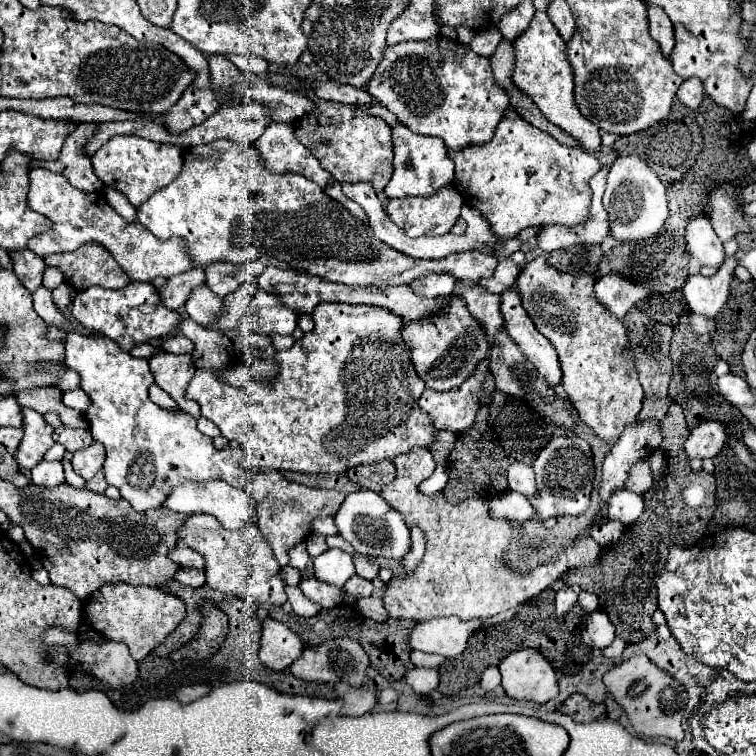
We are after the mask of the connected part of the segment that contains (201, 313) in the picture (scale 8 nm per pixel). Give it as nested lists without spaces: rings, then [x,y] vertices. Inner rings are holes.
[[[205,284],[197,286],[189,300],[185,302],[189,316],[199,324],[213,324],[217,314],[221,314],[221,298],[217,298]]]

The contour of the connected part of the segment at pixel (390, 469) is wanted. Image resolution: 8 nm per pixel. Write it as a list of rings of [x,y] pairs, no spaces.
[[[385,460],[385,462],[375,462],[375,464],[363,464],[363,466],[355,466],[347,472],[347,476],[363,486],[363,488],[369,488],[373,492],[381,492],[381,488],[389,482],[393,482],[395,478],[395,466],[391,460]]]

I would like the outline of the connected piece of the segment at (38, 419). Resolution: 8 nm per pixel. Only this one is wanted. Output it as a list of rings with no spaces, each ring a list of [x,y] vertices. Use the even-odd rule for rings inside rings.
[[[23,408],[25,422],[23,422],[23,442],[17,452],[17,462],[21,468],[31,470],[35,464],[39,464],[45,456],[45,452],[53,446],[53,428],[43,420],[39,412],[33,412],[29,408]]]

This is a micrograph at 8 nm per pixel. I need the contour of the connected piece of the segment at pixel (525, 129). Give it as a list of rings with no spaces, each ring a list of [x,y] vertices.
[[[519,116],[503,118],[491,142],[485,142],[481,146],[471,144],[463,150],[447,150],[447,156],[455,164],[453,186],[465,198],[465,204],[477,208],[491,222],[493,232],[503,240],[517,238],[517,234],[529,226],[575,226],[577,222],[581,222],[591,202],[589,180],[599,170],[599,162],[593,154],[585,152],[583,148],[569,148],[553,140],[553,136],[543,134],[535,126],[529,126],[529,122],[525,122]]]

